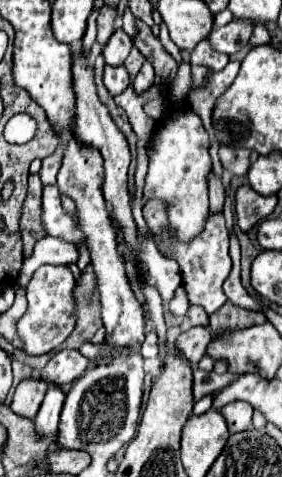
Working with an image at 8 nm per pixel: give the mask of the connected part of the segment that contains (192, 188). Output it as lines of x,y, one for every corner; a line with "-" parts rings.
183,106
183,112
173,112
171,118
159,122
155,148
151,154
143,196
163,198
169,202
169,220
177,230
179,240
189,242
203,230
205,218
209,214
209,198
207,198
207,174
211,172
209,158
209,136
201,124
201,118
189,108

